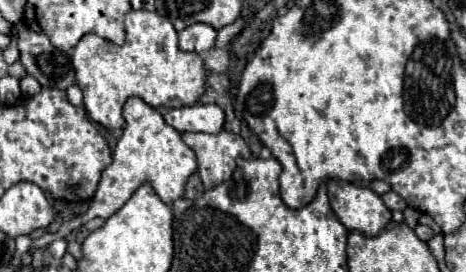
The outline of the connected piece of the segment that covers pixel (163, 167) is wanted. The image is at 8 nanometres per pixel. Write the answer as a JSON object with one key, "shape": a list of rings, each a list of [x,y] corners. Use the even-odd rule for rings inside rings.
{"shape":[[[131,97],[125,107],[123,107],[123,117],[125,117],[125,129],[121,139],[117,141],[117,147],[113,151],[113,163],[103,171],[99,187],[93,195],[93,205],[87,213],[83,213],[77,219],[65,221],[59,231],[54,234],[45,234],[32,242],[28,252],[34,252],[39,248],[48,246],[57,239],[66,238],[73,229],[79,229],[83,223],[87,223],[93,217],[103,217],[109,219],[115,211],[119,211],[127,199],[141,187],[143,183],[151,185],[155,193],[161,197],[163,203],[171,205],[175,199],[183,197],[185,183],[191,173],[197,171],[197,159],[193,151],[183,143],[181,133],[175,131],[171,125],[165,123],[163,115],[147,105],[139,97]]]}

